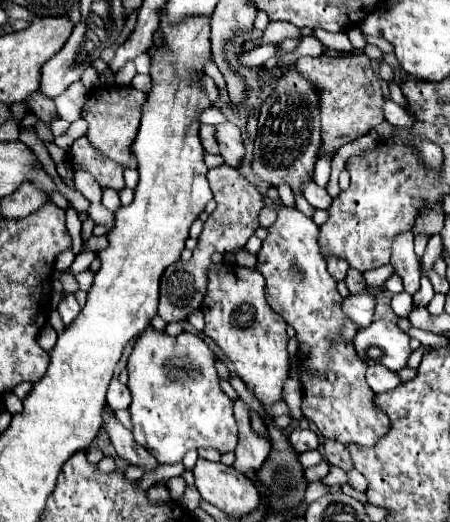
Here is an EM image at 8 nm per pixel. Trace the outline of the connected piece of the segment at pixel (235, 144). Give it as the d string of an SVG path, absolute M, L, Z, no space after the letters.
M225 122L225 124L217 124L215 136L217 136L225 164L239 170L241 160L245 156L245 142L243 142L243 136L241 136L241 130L235 124Z

